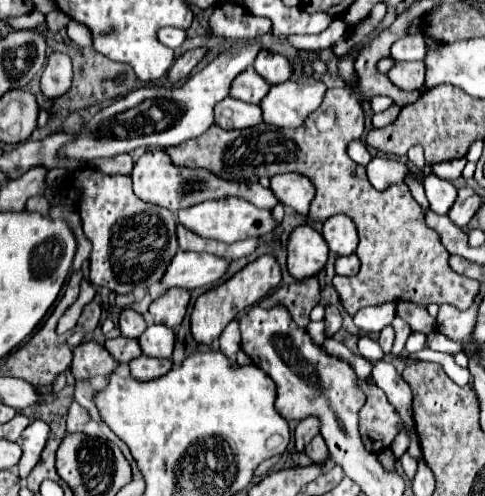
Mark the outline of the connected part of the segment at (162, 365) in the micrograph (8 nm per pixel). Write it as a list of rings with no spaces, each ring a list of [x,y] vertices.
[[[141,355],[141,357],[137,357],[129,363],[131,375],[137,377],[139,381],[157,379],[157,377],[169,373],[171,367],[173,367],[171,359],[153,359],[153,357],[147,357],[147,355]]]

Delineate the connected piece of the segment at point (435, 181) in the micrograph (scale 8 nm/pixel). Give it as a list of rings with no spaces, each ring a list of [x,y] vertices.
[[[427,175],[423,181],[425,195],[429,199],[429,205],[435,213],[447,215],[449,209],[453,207],[453,201],[457,199],[457,189],[451,181],[443,181],[435,175]]]

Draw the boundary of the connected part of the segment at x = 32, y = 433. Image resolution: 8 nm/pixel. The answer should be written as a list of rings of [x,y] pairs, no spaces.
[[[31,421],[27,429],[21,433],[21,461],[19,461],[19,477],[25,479],[29,471],[39,463],[39,455],[49,439],[49,425],[43,421]]]

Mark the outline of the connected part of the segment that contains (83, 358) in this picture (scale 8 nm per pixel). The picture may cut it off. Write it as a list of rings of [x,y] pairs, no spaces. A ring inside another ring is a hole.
[[[83,341],[73,349],[73,361],[71,361],[71,373],[75,379],[91,379],[95,375],[111,375],[117,369],[117,361],[109,355],[109,351],[95,343],[95,341]]]

